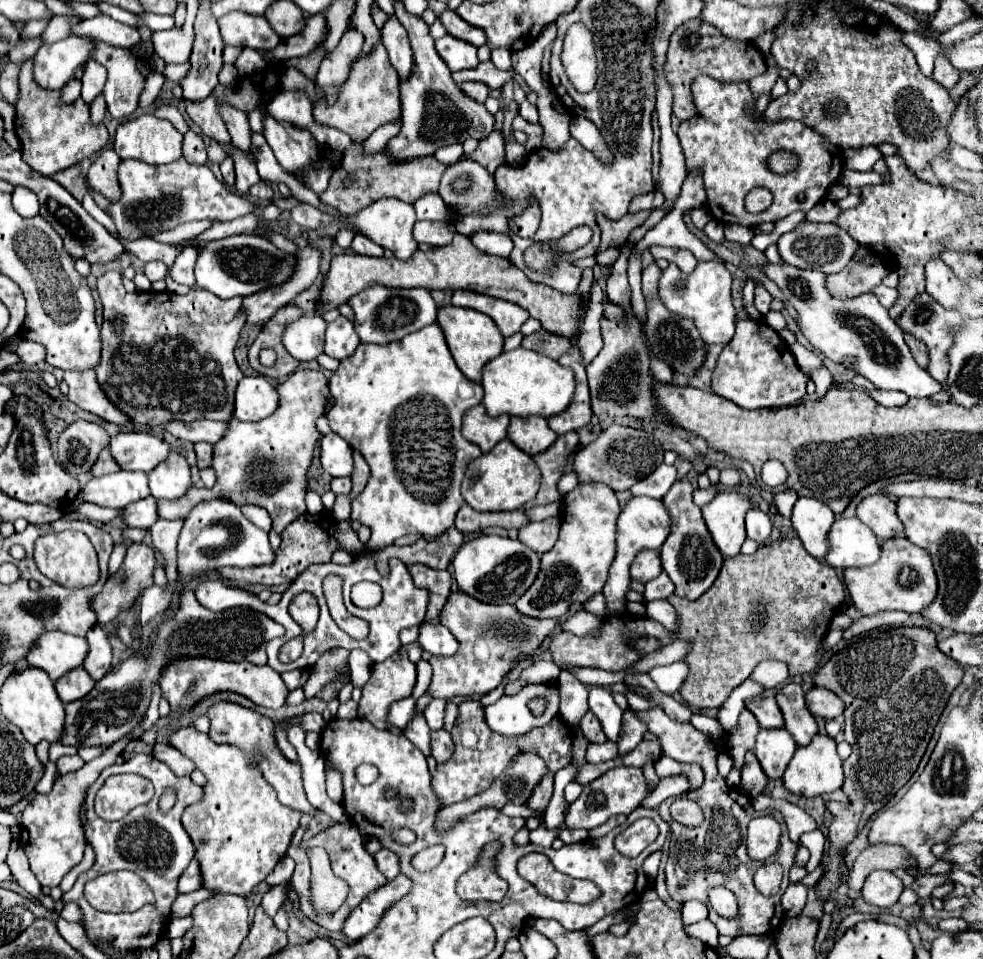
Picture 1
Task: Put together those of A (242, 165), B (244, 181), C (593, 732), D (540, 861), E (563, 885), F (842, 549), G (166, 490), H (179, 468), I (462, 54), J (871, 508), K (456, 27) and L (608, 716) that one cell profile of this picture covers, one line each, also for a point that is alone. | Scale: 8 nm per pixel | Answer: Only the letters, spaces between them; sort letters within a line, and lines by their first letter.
A B
C
D E
F
G H
I
J
K
L

